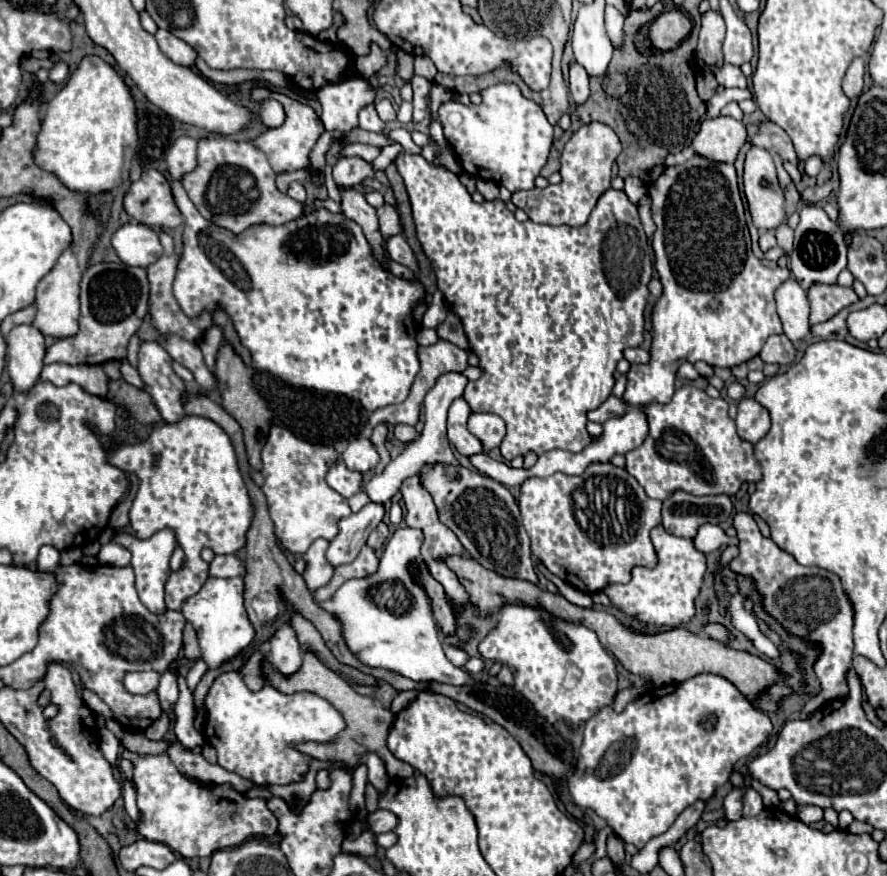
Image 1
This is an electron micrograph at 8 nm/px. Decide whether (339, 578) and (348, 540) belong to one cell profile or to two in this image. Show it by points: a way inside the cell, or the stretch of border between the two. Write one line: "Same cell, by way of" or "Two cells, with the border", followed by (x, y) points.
Two cells, with the border (335, 568), (337, 568), (339, 565), (351, 563), (352, 560), (355, 560), (356, 556), (360, 553), (360, 550), (366, 544)

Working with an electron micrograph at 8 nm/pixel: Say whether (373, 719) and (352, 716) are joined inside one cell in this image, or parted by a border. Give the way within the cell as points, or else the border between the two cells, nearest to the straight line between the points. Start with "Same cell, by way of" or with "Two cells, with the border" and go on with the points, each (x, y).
Same cell, by way of (363, 715)

